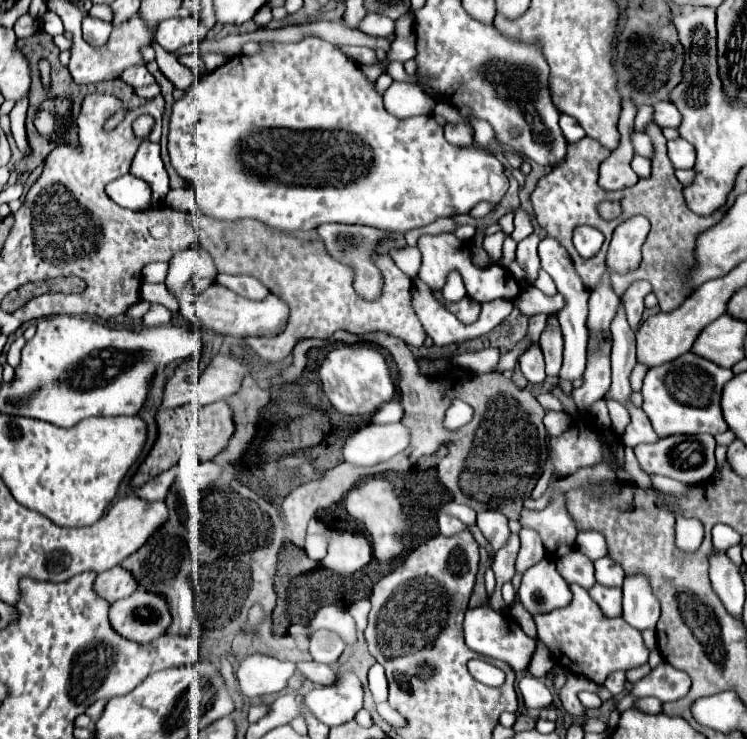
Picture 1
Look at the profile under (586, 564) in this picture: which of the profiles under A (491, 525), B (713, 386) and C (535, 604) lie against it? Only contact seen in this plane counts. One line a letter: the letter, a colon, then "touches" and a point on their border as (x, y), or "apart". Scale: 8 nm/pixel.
A: apart
B: apart
C: touches (560, 573)

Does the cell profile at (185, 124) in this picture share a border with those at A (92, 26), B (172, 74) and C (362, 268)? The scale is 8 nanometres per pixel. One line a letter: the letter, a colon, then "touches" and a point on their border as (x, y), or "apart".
A: apart
B: touches (191, 84)
C: touches (356, 223)

